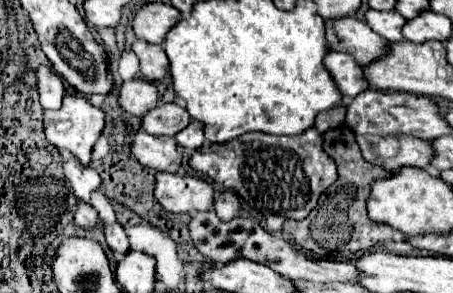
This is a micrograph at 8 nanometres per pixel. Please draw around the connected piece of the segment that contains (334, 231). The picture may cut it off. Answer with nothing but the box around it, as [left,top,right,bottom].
[284,126,392,258]

